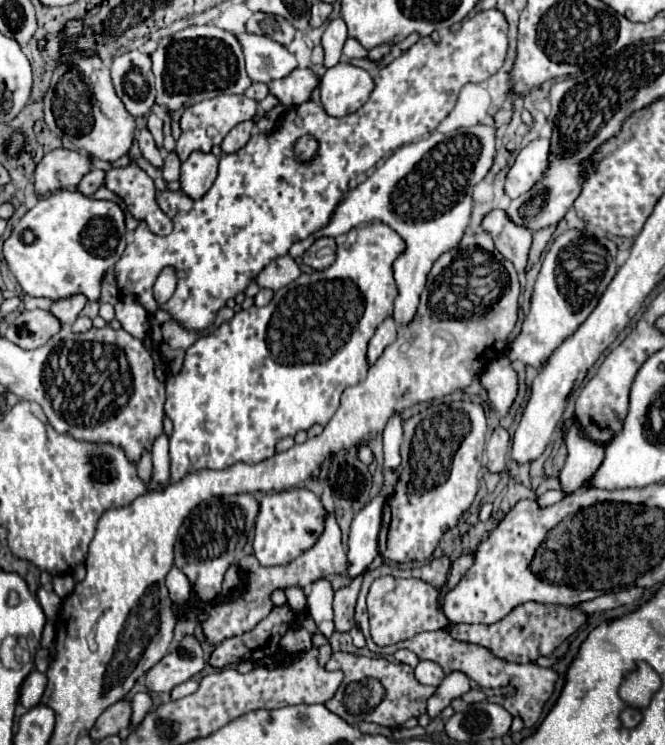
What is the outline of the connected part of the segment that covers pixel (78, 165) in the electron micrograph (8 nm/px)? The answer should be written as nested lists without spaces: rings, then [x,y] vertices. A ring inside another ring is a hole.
[[[54,149],[42,157],[34,169],[34,193],[36,197],[52,195],[60,189],[72,189],[78,185],[80,177],[90,171],[90,157],[68,151]]]

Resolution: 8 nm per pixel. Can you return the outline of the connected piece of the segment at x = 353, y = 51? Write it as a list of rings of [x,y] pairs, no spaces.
[[[348,39],[346,45],[344,45],[344,55],[346,55],[348,59],[356,59],[356,57],[366,57],[368,51],[366,51],[356,39]]]

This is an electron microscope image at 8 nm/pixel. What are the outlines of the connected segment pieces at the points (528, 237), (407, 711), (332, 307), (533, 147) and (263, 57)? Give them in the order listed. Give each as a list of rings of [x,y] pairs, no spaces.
[[[502,209],[486,213],[482,219],[482,229],[490,231],[496,249],[514,263],[518,273],[524,273],[532,243],[532,231],[526,231],[526,227],[510,223],[510,219],[506,219],[506,211]]]
[[[334,653],[334,655],[330,657],[330,661],[326,663],[326,669],[328,669],[328,671],[342,669],[344,679],[333,698],[327,701],[325,706],[351,725],[357,720],[357,717],[350,715],[343,704],[343,696],[350,681],[360,681],[360,679],[366,679],[366,677],[376,677],[376,679],[382,681],[382,685],[384,685],[384,689],[386,689],[384,701],[382,701],[374,711],[363,713],[361,718],[366,719],[367,722],[384,725],[384,727],[388,727],[388,729],[398,729],[398,727],[400,727],[404,721],[408,721],[410,717],[420,717],[422,713],[426,713],[426,701],[428,701],[428,699],[434,695],[434,691],[436,691],[436,687],[418,683],[418,679],[414,679],[414,671],[412,671],[410,665],[394,663],[394,661],[388,661],[388,659],[381,656],[366,657],[350,653]]]
[[[368,223],[368,225],[354,227],[348,233],[346,243],[338,247],[336,261],[328,269],[314,271],[312,275],[302,273],[294,283],[276,291],[268,305],[264,305],[264,307],[252,305],[250,309],[242,309],[230,321],[222,323],[216,331],[210,331],[208,335],[202,335],[200,339],[196,339],[196,343],[186,351],[186,359],[184,359],[180,373],[166,379],[164,411],[174,423],[174,431],[170,437],[170,481],[178,483],[178,479],[182,479],[184,475],[198,473],[202,469],[226,469],[234,463],[260,463],[262,459],[270,459],[276,453],[274,445],[278,439],[288,437],[288,435],[294,437],[298,431],[308,431],[316,423],[326,425],[332,419],[334,411],[340,407],[340,395],[344,393],[344,389],[366,379],[366,371],[368,371],[366,347],[368,347],[368,341],[372,339],[374,331],[378,329],[378,325],[384,319],[392,317],[392,305],[394,305],[394,297],[396,297],[392,265],[394,265],[394,259],[398,259],[398,255],[402,255],[402,251],[406,251],[404,239],[394,229],[386,227],[384,223]]]
[[[536,139],[518,153],[504,183],[504,191],[510,199],[524,195],[534,187],[536,181],[540,181],[548,165],[548,147],[550,147],[548,139]]]
[[[236,33],[246,57],[246,71],[252,81],[270,83],[288,77],[296,67],[296,57],[280,43],[254,33]]]

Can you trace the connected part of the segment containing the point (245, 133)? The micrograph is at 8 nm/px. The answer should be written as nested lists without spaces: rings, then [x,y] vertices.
[[[254,121],[238,123],[238,125],[224,137],[220,149],[222,149],[224,153],[236,153],[238,149],[242,149],[242,147],[248,143],[248,139],[250,139],[250,135],[252,135],[252,129],[254,129]]]

